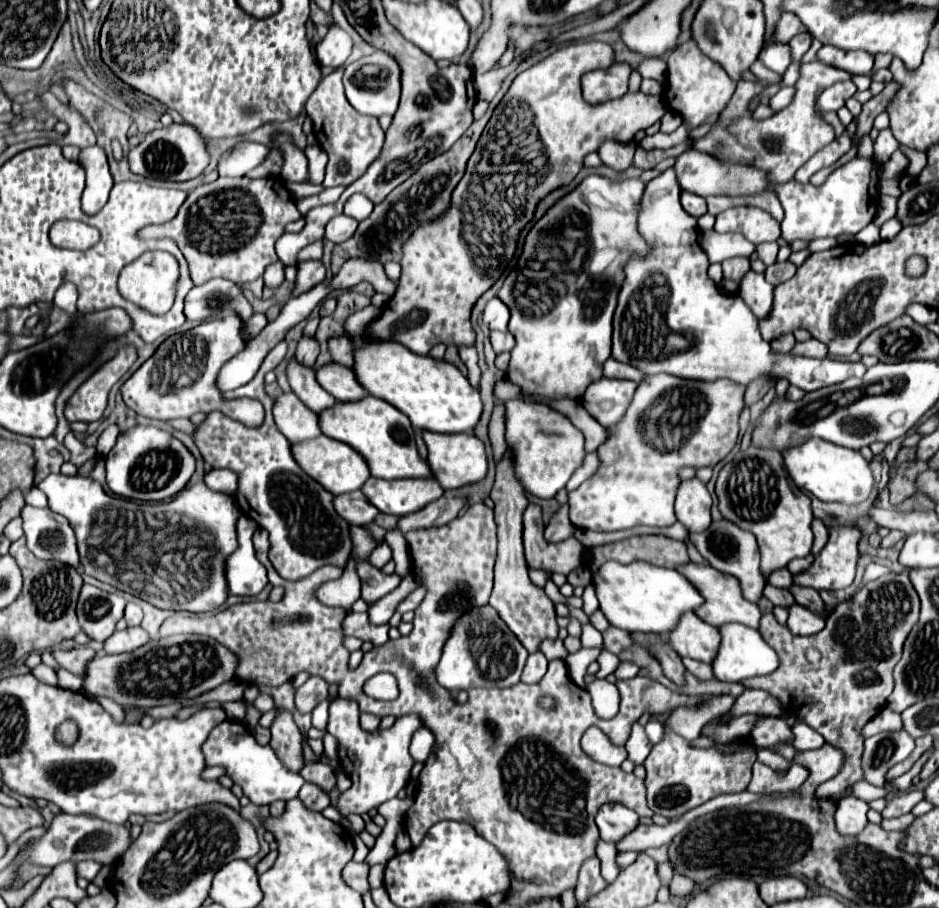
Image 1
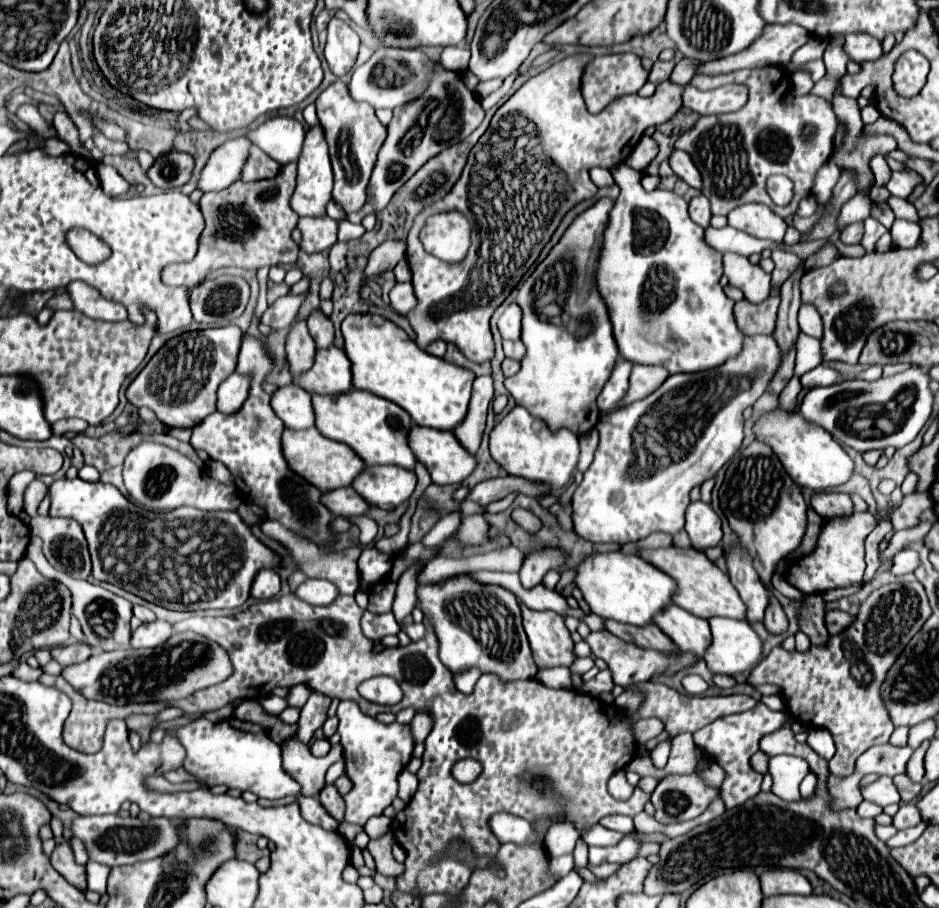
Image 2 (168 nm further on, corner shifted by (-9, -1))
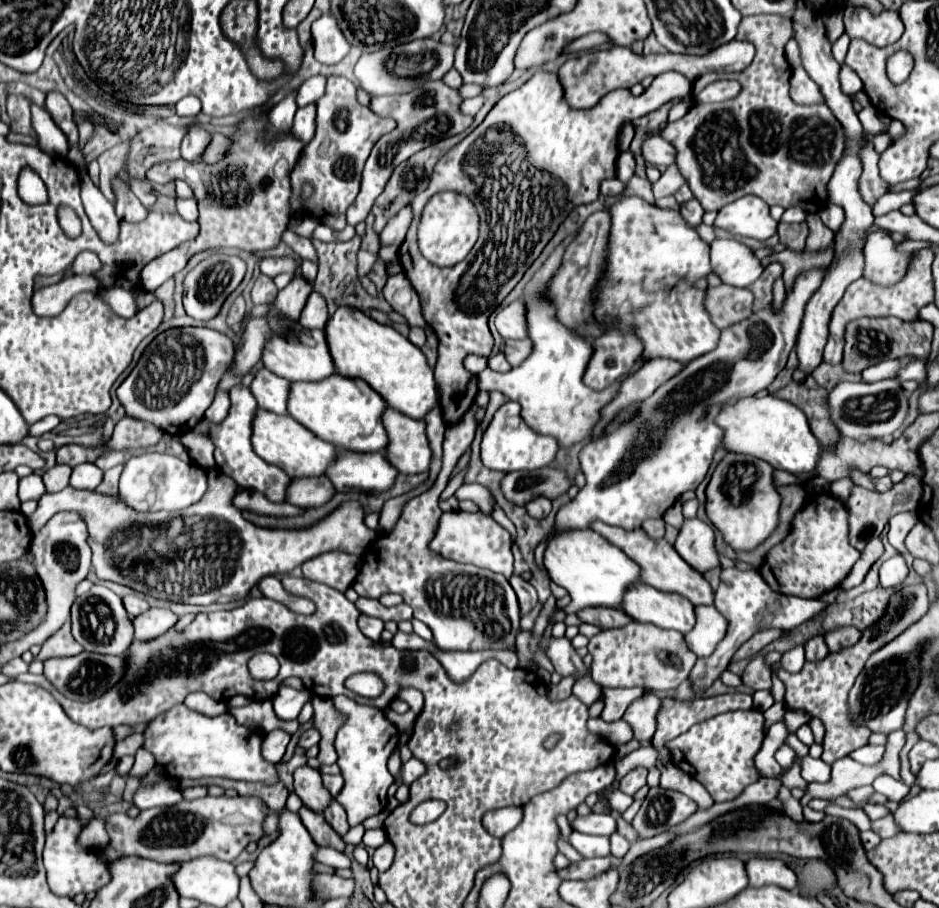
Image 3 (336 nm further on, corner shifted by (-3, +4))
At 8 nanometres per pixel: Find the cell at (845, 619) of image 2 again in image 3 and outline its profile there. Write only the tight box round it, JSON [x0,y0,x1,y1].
[825,625,859,651]

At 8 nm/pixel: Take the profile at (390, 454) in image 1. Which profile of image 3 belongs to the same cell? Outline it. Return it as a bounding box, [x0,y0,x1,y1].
[289,375,389,453]

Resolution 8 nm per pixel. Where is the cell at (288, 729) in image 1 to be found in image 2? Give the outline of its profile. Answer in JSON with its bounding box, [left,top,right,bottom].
[283,736,344,798]

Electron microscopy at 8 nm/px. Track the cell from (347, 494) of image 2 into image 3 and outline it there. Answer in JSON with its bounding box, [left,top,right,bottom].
[287,477,335,507]

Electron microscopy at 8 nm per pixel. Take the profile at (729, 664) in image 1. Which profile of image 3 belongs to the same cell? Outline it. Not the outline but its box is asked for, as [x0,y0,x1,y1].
[685,605,729,657]

